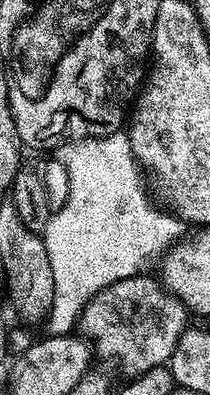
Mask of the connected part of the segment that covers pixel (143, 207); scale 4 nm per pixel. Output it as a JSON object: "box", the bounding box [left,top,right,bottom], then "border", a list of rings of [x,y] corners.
{"box":[42,131,186,336],"border":[[[123,131],[111,132],[108,136],[74,140],[65,143],[61,148],[64,149],[60,152],[60,160],[64,163],[65,174],[68,175],[68,197],[65,198],[64,205],[62,205],[61,208],[59,205],[59,207],[53,211],[52,215],[49,216],[48,225],[44,227],[42,233],[44,245],[46,246],[46,254],[50,254],[50,271],[54,273],[54,296],[52,298],[52,305],[42,321],[42,327],[45,328],[43,331],[49,336],[69,335],[69,333],[79,325],[80,316],[84,312],[84,307],[91,302],[94,298],[94,294],[98,294],[106,286],[110,286],[122,278],[130,278],[131,276],[143,273],[145,269],[147,269],[144,267],[146,267],[155,256],[156,259],[163,257],[164,253],[169,251],[169,249],[185,235],[184,227],[186,227],[185,221],[182,220],[180,216],[173,214],[171,211],[168,211],[169,213],[163,212],[162,209],[155,208],[155,206],[152,205],[152,200],[148,197],[147,190],[144,189],[145,173],[142,171],[142,165],[132,153],[132,147],[130,146],[128,137]]]}

